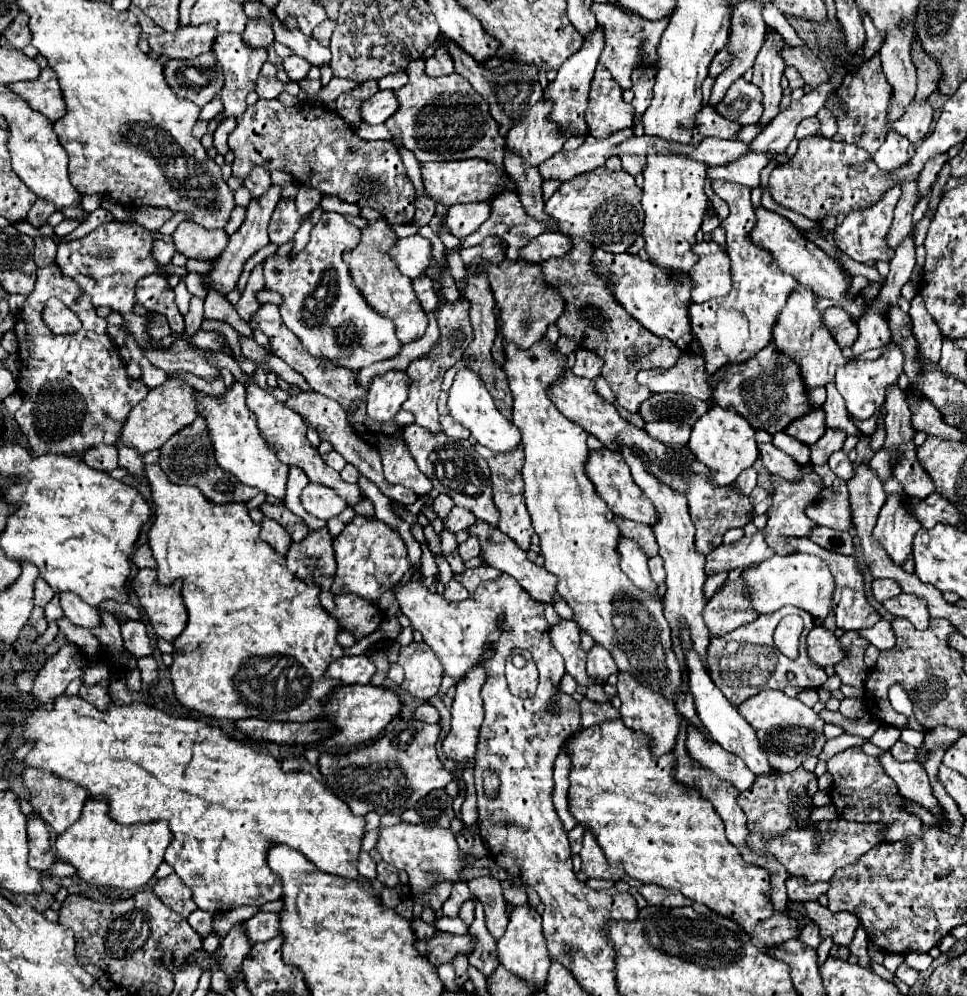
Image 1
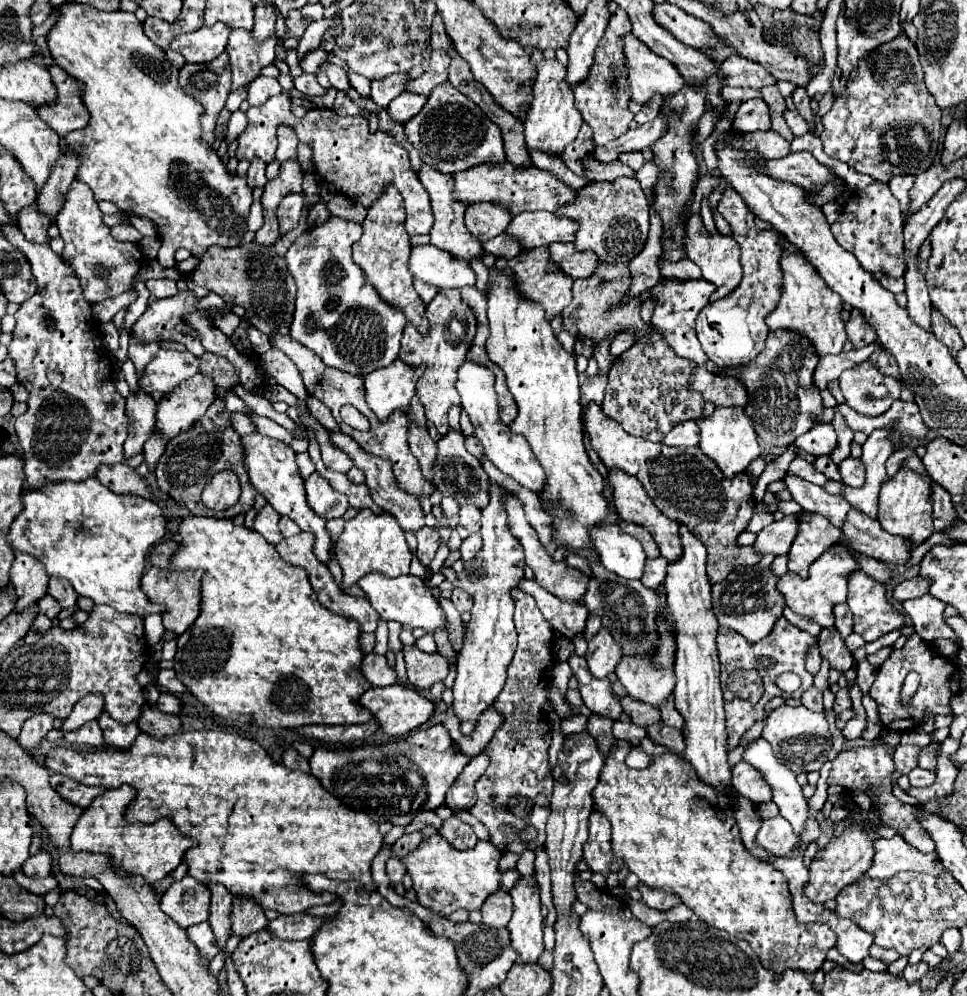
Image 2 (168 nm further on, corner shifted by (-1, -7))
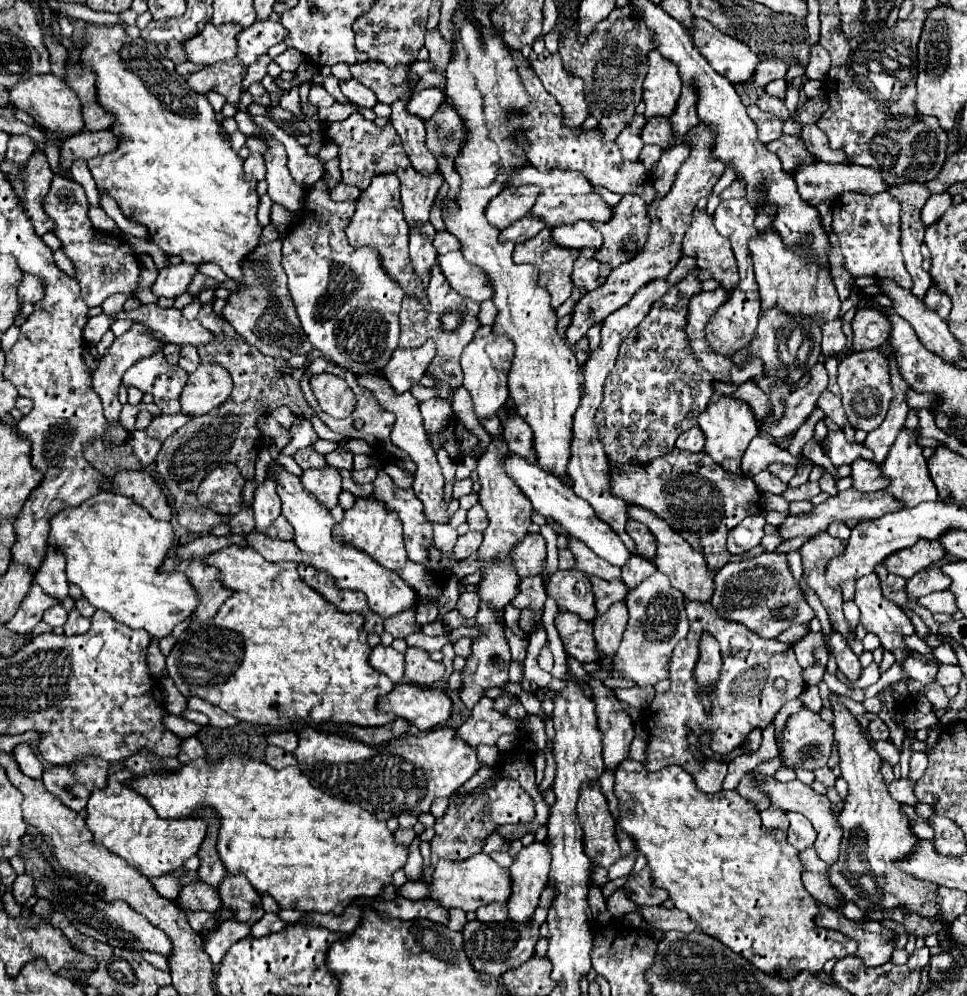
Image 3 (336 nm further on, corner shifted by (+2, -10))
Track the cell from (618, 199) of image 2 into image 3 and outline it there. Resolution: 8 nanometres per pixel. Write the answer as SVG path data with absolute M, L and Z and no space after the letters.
M623 195L621 203L613 207L613 219L607 223L593 223L597 231L603 233L603 247L597 251L597 259L611 267L617 267L645 245L649 235L649 215L647 205L637 195Z

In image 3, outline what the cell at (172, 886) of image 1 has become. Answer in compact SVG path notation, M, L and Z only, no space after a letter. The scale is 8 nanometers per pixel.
M193 881L183 887L179 907L183 911L217 911L221 907L221 897L217 895L217 887L203 881Z

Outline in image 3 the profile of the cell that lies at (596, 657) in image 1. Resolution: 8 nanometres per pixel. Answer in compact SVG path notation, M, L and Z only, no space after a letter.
M613 603L603 615L593 621L597 649L603 657L613 655L621 643L623 631L627 627L627 607L625 603Z

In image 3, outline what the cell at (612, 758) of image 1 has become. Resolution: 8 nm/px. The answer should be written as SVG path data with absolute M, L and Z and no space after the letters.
M623 761L617 771L615 771L615 795L619 797L621 801L621 819L619 819L619 827L631 835L631 839L637 843L637 849L647 857L647 865L651 867L653 871L653 879L655 879L655 885L667 889L667 893L671 895L673 903L677 909L681 911L687 911L687 915L697 923L697 927L711 935L713 939L725 943L727 947L731 947L731 951L743 955L745 959L749 959L749 963L753 963L759 971L767 973L767 975L773 975L773 977L781 977L781 979L791 979L795 977L799 971L809 971L809 973L819 973L825 965L825 961L829 959L841 959L841 957L847 957L847 955L855 955L857 953L857 943L849 937L845 937L843 933L839 931L831 931L831 929L823 929L823 927L815 927L815 915L817 915L817 905L815 905L815 899L807 893L807 889L803 887L803 881L801 881L801 873L803 873L803 863L799 859L799 851L795 847L791 847L785 839L785 833L779 831L779 829L767 829L763 823L761 823L761 817L759 817L759 811L755 807L753 801L749 799L743 799L735 789L733 791L719 791L715 795L705 795L703 791L697 789L697 785L693 783L693 777L673 765L673 767L665 767L661 771L645 771L645 767L637 761Z

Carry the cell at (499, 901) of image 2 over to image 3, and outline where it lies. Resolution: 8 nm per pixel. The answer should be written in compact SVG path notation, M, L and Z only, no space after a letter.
M489 903L489 905L483 905L477 911L477 919L481 923L499 923L499 921L505 921L507 919L507 905L505 903Z

